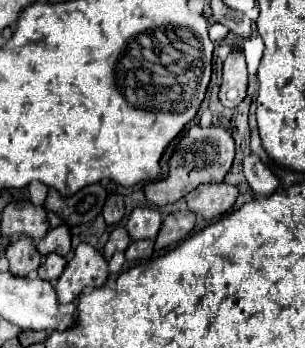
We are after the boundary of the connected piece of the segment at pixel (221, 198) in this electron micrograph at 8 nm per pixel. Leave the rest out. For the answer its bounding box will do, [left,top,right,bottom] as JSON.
[186,183,238,221]

